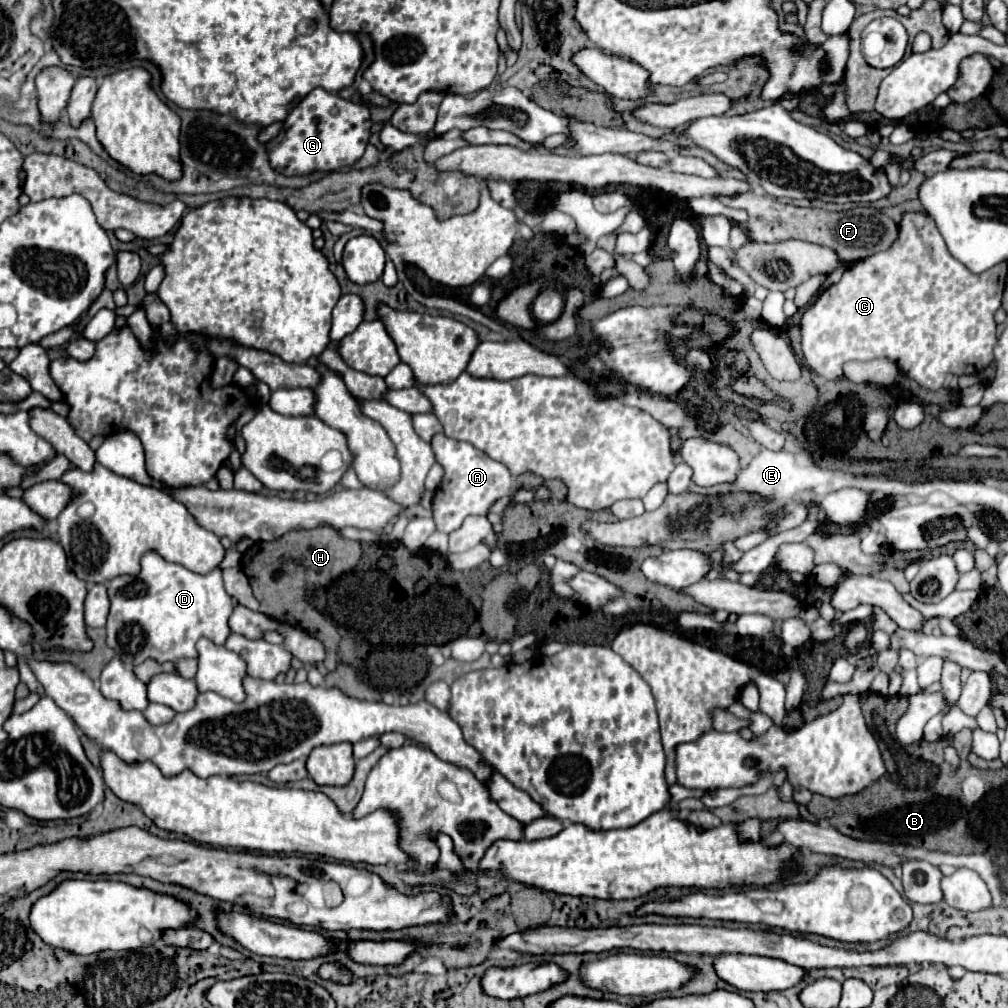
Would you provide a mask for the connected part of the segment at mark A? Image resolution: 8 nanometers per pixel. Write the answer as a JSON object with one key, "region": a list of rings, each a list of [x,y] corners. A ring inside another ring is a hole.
{"region":[[[436,435],[432,439],[432,449],[436,453],[436,461],[444,467],[444,479],[434,495],[434,521],[438,531],[450,533],[458,529],[468,515],[486,515],[490,505],[508,495],[512,489],[512,475],[508,473],[508,467],[490,459],[470,443]]]}

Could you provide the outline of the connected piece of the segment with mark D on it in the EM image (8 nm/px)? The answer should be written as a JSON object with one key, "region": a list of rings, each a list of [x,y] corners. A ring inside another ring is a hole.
{"region":[[[146,553],[142,557],[142,571],[136,577],[116,577],[108,583],[108,595],[110,595],[110,615],[106,623],[106,643],[116,651],[116,655],[124,661],[128,667],[136,667],[144,663],[146,659],[154,661],[172,661],[178,663],[182,659],[196,659],[196,641],[206,637],[216,645],[224,645],[230,629],[228,619],[232,615],[234,599],[224,591],[222,585],[222,571],[214,569],[208,575],[196,575],[188,571],[186,567],[178,563],[168,563],[156,553]]]}

